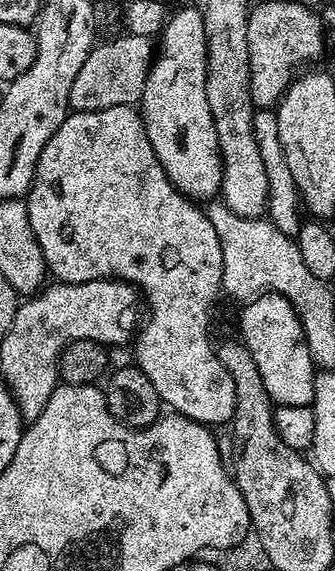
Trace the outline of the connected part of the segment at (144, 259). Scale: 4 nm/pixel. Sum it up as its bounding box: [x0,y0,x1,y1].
[25,106,236,428]

